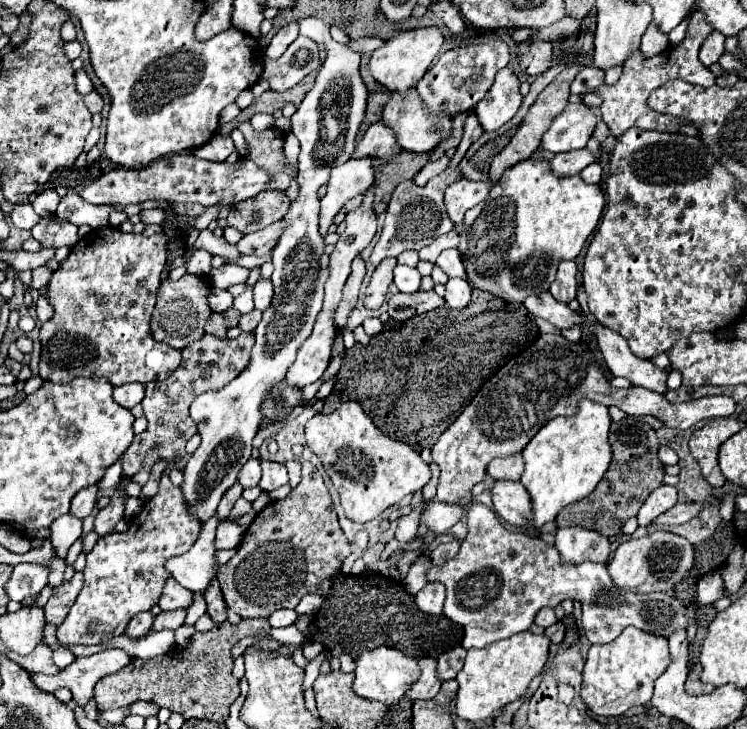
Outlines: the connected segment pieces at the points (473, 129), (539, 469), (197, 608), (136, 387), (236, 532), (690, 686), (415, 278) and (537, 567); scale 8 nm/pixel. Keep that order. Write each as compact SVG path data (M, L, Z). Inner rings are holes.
M472 113L472 115L466 119L466 125L464 125L464 137L462 137L460 145L456 147L456 153L454 153L454 157L450 159L450 165L448 165L448 167L456 167L456 165L462 161L462 157L466 155L468 147L470 147L482 133L484 133L484 131L482 131L482 127L478 125L476 115Z
M582 399L574 417L552 419L522 449L526 469L520 477L520 483L532 499L530 525L534 529L554 521L564 507L582 501L596 489L612 459L612 449L608 443L610 423L608 407L590 399Z
M194 593L194 601L186 611L188 611L188 619L186 619L188 625L194 625L206 613L206 603L204 603L202 593Z
M126 383L122 387L114 387L114 401L126 409L136 407L144 397L144 385L142 383Z
M222 521L218 524L214 546L216 550L236 548L242 540L245 530L239 525Z
M696 663L690 673L688 673L688 679L686 679L686 693L690 695L702 695L702 693L710 693L714 687L712 685L704 685L700 681L700 671L702 671L702 665Z
M396 265L396 269L394 269L394 285L402 293L416 293L420 289L420 279L422 279L422 275L414 267Z
M474 501L468 511L468 533L466 539L460 545L460 551L454 559L450 559L444 567L432 567L428 571L428 581L440 581L446 585L446 603L444 603L444 615L450 617L450 621L464 627L462 647L470 649L482 649L492 645L494 641L506 639L514 633L526 631L532 623L536 613L542 607L556 607L558 599L576 599L582 605L582 625L586 639L592 645L610 643L620 635L620 631L628 625L634 625L646 633L670 637L670 633L678 629L688 629L690 621L686 615L686 605L678 601L674 595L668 593L622 593L614 587L606 565L604 563L580 563L580 565L564 565L558 557L558 551L550 545L546 545L540 537L532 537L528 533L520 531L506 531L500 523L500 519L494 515L492 509L488 509L484 503Z

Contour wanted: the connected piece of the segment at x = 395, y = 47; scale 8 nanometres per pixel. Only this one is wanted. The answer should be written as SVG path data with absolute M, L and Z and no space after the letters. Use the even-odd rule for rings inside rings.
M416 27L410 31L398 31L392 37L388 37L382 47L372 51L368 69L370 69L372 77L380 85L384 85L388 91L404 93L406 89L416 87L418 79L422 79L422 75L426 73L426 69L434 61L434 57L438 55L444 41L446 41L446 37L440 27Z

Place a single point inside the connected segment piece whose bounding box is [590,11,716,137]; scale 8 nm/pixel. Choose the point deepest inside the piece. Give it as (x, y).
(624, 105)

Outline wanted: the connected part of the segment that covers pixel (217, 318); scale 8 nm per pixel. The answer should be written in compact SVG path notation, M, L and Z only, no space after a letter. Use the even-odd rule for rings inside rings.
M212 313L208 323L206 323L206 333L214 337L224 337L226 335L226 323L224 323L224 313Z

